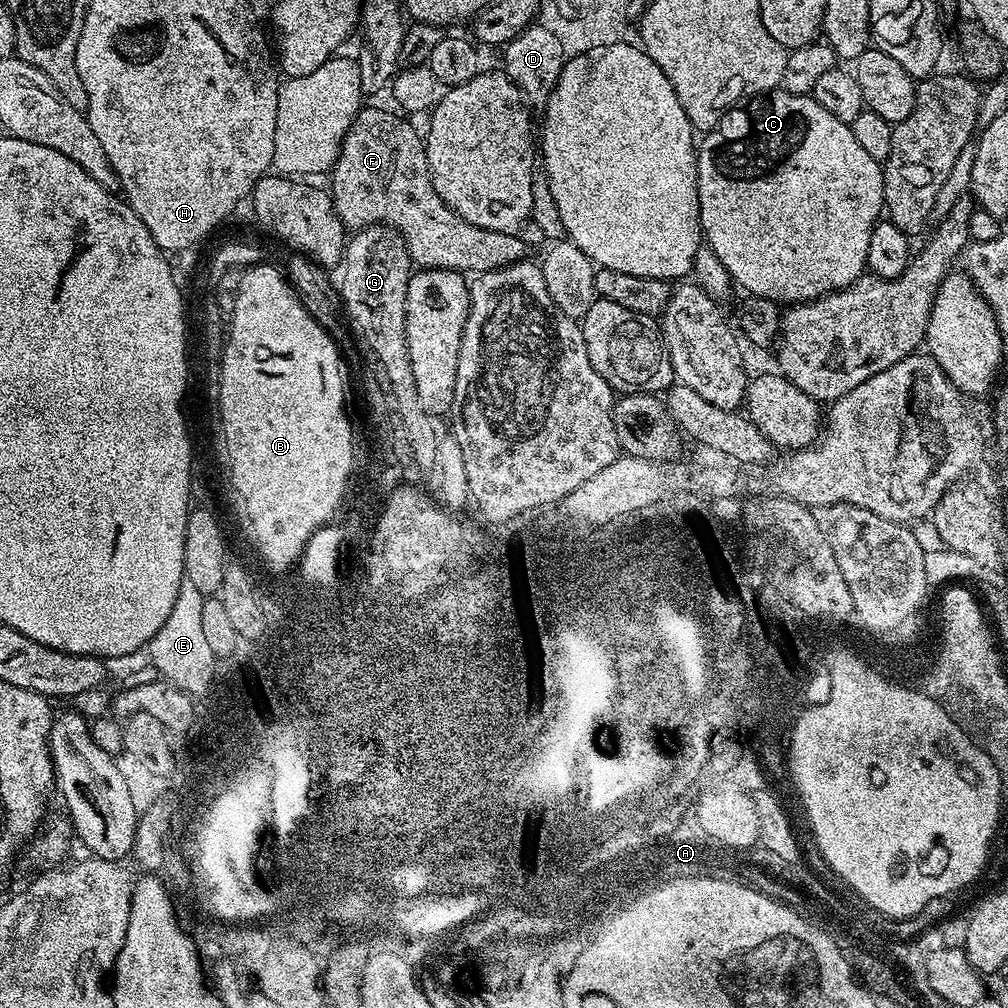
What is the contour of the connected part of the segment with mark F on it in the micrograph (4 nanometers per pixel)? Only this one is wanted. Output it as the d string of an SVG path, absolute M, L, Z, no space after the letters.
M378 106L361 107L350 130L344 135L340 153L330 169L330 175L332 205L336 207L338 218L345 229L359 230L373 224L388 225L400 232L408 247L409 258L413 265L421 269L450 268L461 274L479 274L517 264L529 255L530 246L520 240L519 235L498 230L482 230L482 226L474 226L466 222L466 218L450 210L434 190L432 175L428 172L428 156L421 153L420 144L412 134L412 129L390 116L385 116Z

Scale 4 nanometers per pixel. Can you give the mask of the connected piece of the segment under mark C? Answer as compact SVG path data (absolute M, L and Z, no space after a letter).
M773 90L749 99L743 106L729 108L715 128L701 140L704 141L699 141L696 153L700 231L707 247L722 262L733 281L745 288L743 291L747 295L772 300L777 306L805 304L808 300L816 300L839 288L848 288L858 277L865 275L872 225L881 219L885 211L884 170L881 161L870 158L870 154L862 150L861 144L854 138L851 123L834 118L834 114L830 114L830 110L812 99L811 95L799 96L783 90Z

